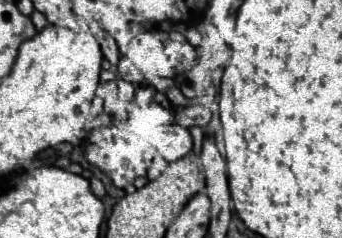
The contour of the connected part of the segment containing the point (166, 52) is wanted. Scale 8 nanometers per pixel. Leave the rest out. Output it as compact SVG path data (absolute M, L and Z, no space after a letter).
M179 31L139 33L125 53L141 73L159 77L177 77L195 63L195 49Z

